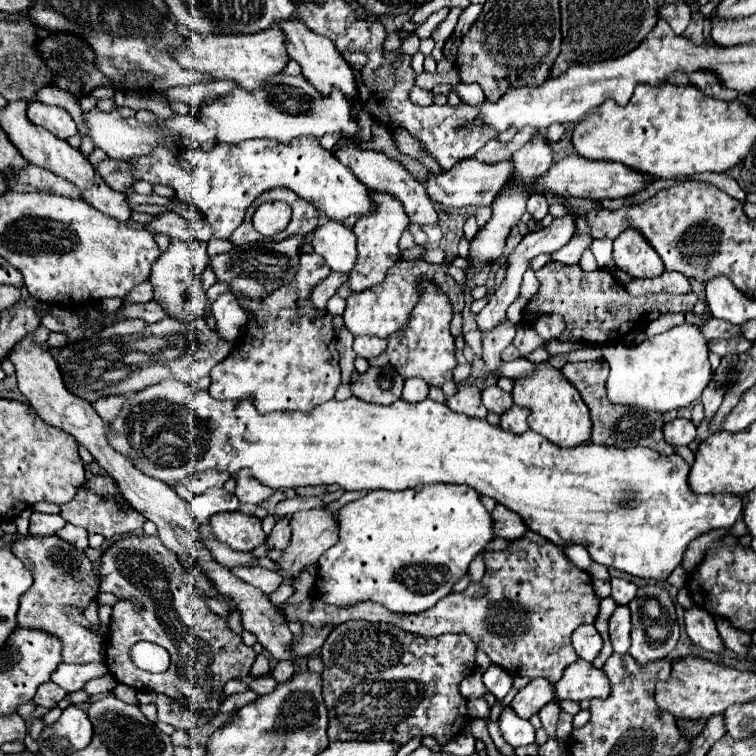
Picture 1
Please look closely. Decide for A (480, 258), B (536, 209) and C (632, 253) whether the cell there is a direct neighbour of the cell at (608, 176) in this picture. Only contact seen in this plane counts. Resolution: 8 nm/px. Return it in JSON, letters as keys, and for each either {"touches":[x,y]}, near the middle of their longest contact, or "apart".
{"A":{"touches":[540,177]},"B":{"touches":[539,191]},"C":"apart"}

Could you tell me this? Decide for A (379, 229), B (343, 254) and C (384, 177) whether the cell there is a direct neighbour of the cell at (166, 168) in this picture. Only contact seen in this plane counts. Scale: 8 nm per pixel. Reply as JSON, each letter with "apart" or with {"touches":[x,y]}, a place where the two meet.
{"A":{"touches":[375,211]},"B":{"touches":[334,219]},"C":{"touches":[352,172]}}

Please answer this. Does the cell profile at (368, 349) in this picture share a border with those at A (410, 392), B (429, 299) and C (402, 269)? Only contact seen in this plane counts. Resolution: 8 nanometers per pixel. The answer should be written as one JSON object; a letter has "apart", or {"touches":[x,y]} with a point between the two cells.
{"A":"apart","B":{"touches":[382,352]},"C":{"touches":[371,335]}}

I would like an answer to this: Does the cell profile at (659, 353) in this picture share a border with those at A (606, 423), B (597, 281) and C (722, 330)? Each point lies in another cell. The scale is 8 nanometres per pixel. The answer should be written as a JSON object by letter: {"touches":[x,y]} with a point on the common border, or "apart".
{"A":{"touches":[628,406]},"B":{"touches":[612,342]},"C":{"touches":[702,334]}}

